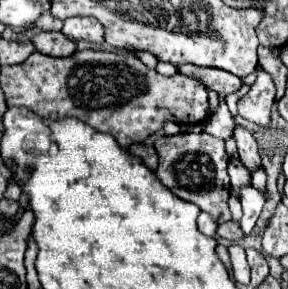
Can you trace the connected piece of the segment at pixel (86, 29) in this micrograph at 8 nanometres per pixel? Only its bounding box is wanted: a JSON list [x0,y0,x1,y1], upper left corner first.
[63,16,103,44]

